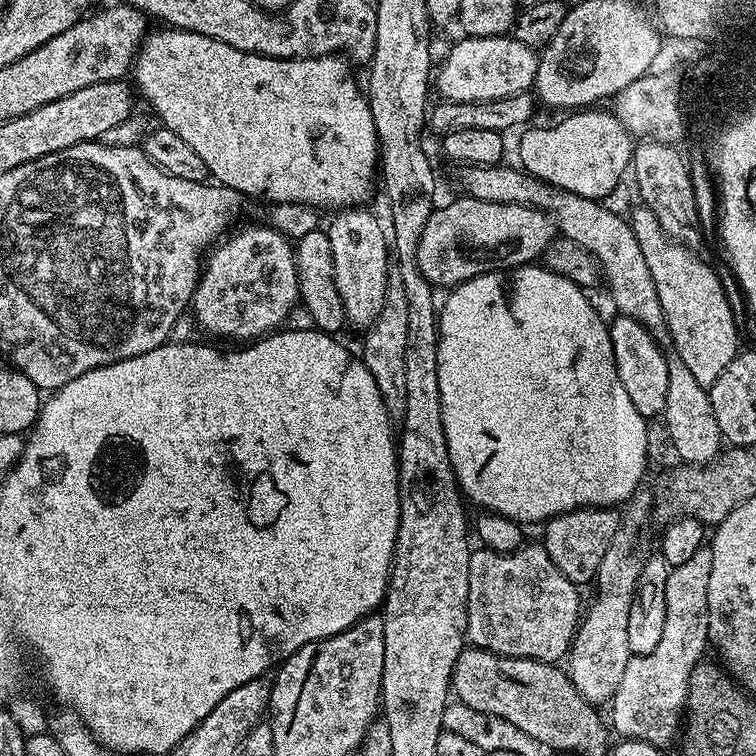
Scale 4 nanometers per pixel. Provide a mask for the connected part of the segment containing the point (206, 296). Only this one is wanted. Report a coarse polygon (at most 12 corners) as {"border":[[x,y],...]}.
{"border":[[261,222],[207,253],[190,312],[252,342],[299,298],[293,241]]}

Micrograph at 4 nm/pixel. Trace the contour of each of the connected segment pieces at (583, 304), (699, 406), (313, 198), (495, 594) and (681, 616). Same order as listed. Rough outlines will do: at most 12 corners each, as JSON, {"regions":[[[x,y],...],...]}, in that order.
{"regions":[[[543,266],[457,284],[438,390],[461,493],[620,506],[649,421]],[[668,356],[662,417],[685,465],[711,465],[722,437],[708,389]],[[171,26],[135,87],[241,197],[360,206],[367,95]],[[531,542],[470,558],[471,647],[563,661],[581,589]],[[711,547],[666,578],[658,646],[610,701],[617,737],[668,746],[709,647]]]}

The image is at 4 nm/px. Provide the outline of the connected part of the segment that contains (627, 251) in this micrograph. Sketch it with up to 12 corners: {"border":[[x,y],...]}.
{"border":[[464,166],[486,202],[554,214],[561,237],[600,264],[621,316],[672,339],[654,278],[623,215],[519,167]]}

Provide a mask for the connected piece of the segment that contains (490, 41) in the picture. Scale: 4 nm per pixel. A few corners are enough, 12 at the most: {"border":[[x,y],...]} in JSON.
{"border":[[512,34],[470,36],[439,61],[449,104],[510,98],[540,57]]}

